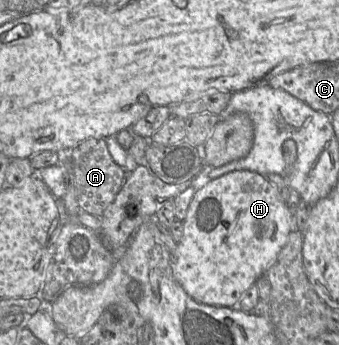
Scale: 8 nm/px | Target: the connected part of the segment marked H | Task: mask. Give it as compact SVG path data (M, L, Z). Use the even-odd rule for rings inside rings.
M238 170L201 183L189 205L184 220L183 238L172 255L172 269L177 282L199 303L238 308L243 294L274 264L289 234L294 230L294 216L276 187L265 175Z

